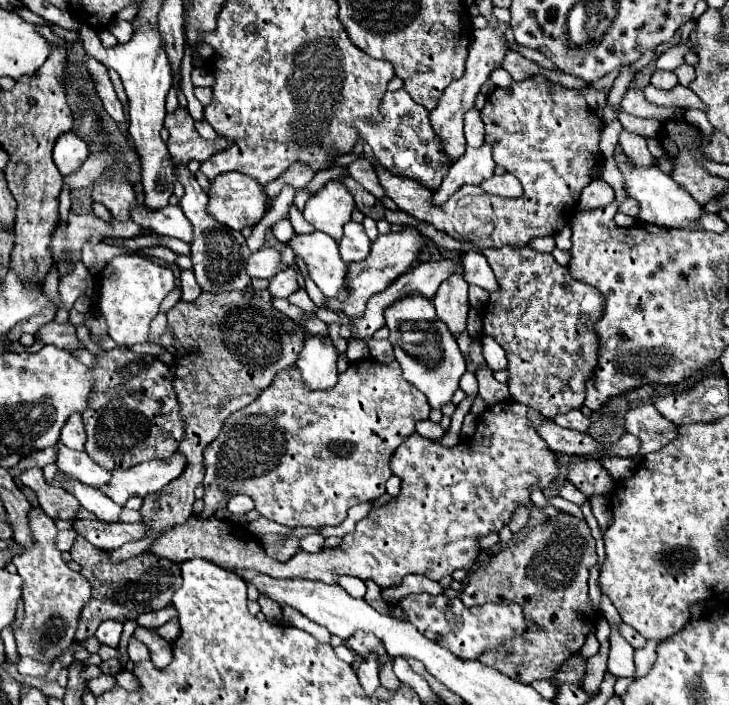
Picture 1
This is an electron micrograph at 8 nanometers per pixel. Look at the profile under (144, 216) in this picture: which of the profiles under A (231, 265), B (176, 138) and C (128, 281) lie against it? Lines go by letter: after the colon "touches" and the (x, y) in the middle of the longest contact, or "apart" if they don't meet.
A: touches (188, 220)
B: apart
C: apart

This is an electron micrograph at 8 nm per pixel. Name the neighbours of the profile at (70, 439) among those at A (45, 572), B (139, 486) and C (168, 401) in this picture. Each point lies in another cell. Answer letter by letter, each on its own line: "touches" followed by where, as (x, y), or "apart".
A: apart
B: apart
C: touches (84, 430)

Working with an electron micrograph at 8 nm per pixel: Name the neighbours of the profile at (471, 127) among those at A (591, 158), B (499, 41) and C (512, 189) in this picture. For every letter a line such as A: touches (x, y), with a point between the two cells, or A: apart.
A: touches (484, 125)
B: touches (463, 125)
C: apart

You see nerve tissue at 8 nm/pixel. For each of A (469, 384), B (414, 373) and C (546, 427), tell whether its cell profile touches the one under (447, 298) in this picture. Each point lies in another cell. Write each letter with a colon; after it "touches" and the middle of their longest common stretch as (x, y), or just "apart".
A: apart
B: touches (440, 319)
C: apart

